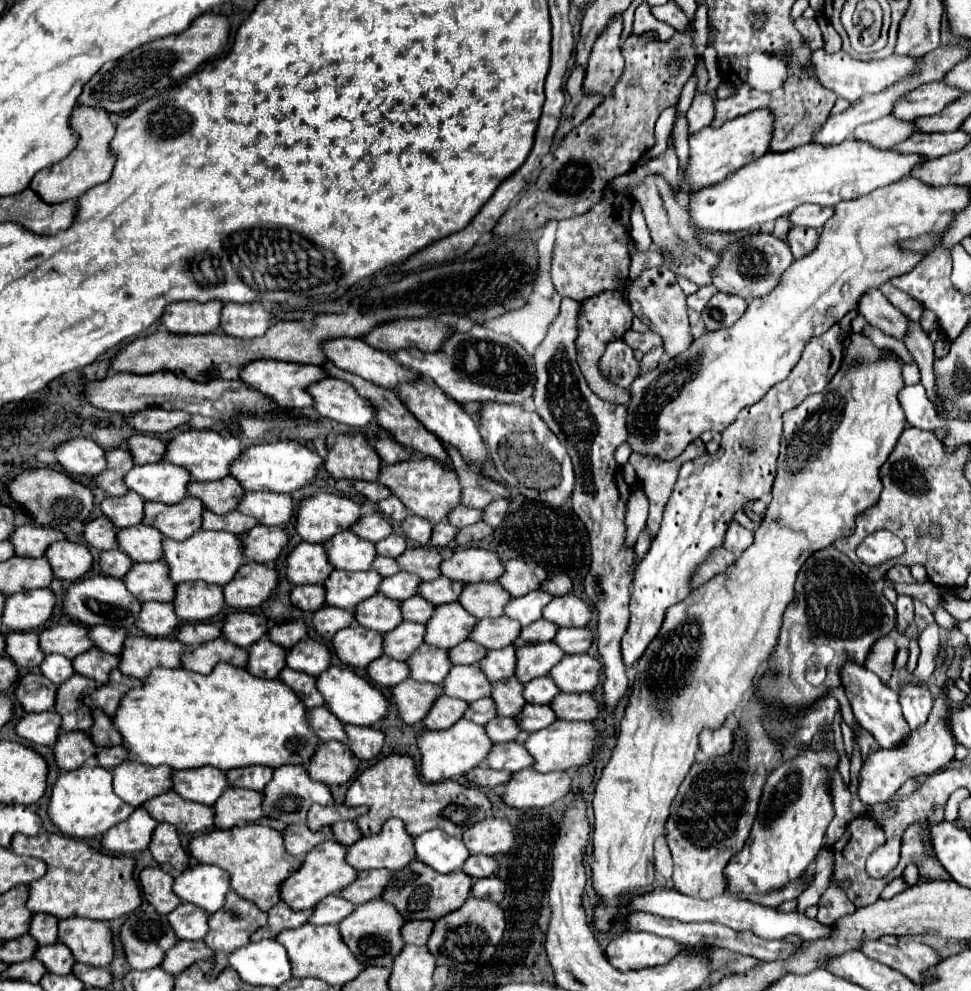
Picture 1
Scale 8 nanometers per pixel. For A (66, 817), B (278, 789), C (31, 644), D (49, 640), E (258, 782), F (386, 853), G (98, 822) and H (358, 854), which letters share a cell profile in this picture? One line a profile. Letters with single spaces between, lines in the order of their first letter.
A G
B
C
D
E
F H

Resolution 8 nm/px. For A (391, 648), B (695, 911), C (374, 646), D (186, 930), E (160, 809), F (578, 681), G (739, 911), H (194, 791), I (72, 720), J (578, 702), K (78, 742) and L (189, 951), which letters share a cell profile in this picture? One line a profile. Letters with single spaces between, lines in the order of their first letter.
A
B G
C
D
E
F
H
I
J
K
L

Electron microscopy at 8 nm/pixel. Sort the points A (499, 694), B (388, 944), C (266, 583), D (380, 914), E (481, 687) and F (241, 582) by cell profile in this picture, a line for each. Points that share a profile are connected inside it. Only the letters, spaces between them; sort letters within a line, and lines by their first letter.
A
B D
C F
E

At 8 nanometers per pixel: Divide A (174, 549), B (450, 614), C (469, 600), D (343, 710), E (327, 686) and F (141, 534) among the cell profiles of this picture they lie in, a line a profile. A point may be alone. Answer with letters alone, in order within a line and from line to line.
A
B
C
D E
F

